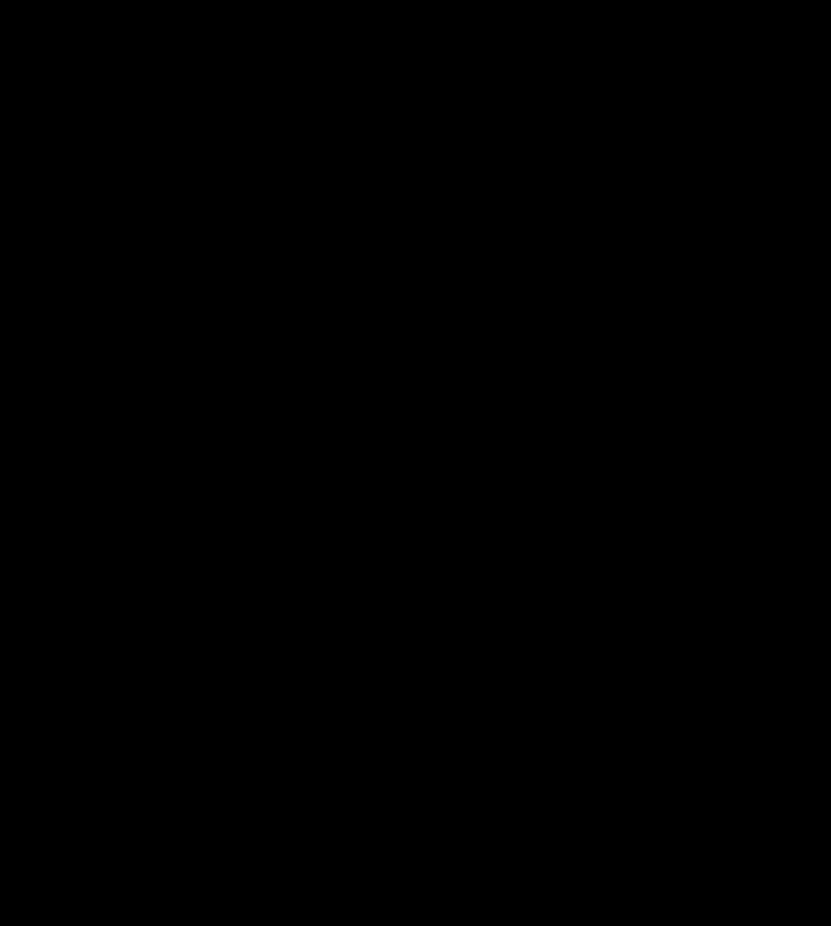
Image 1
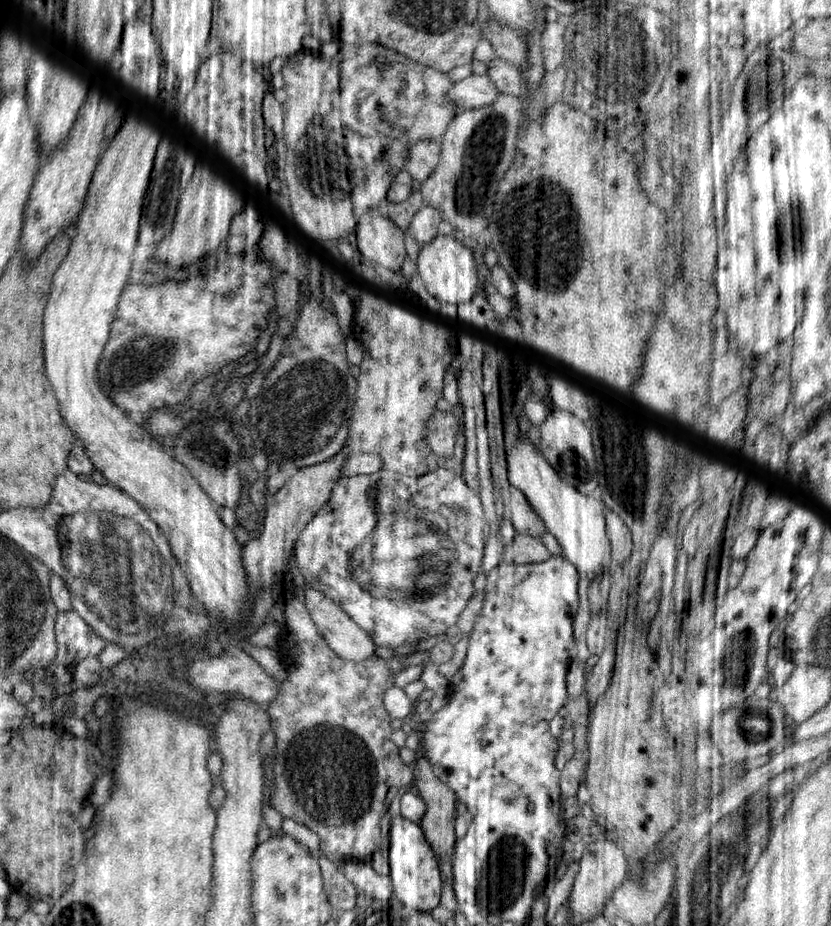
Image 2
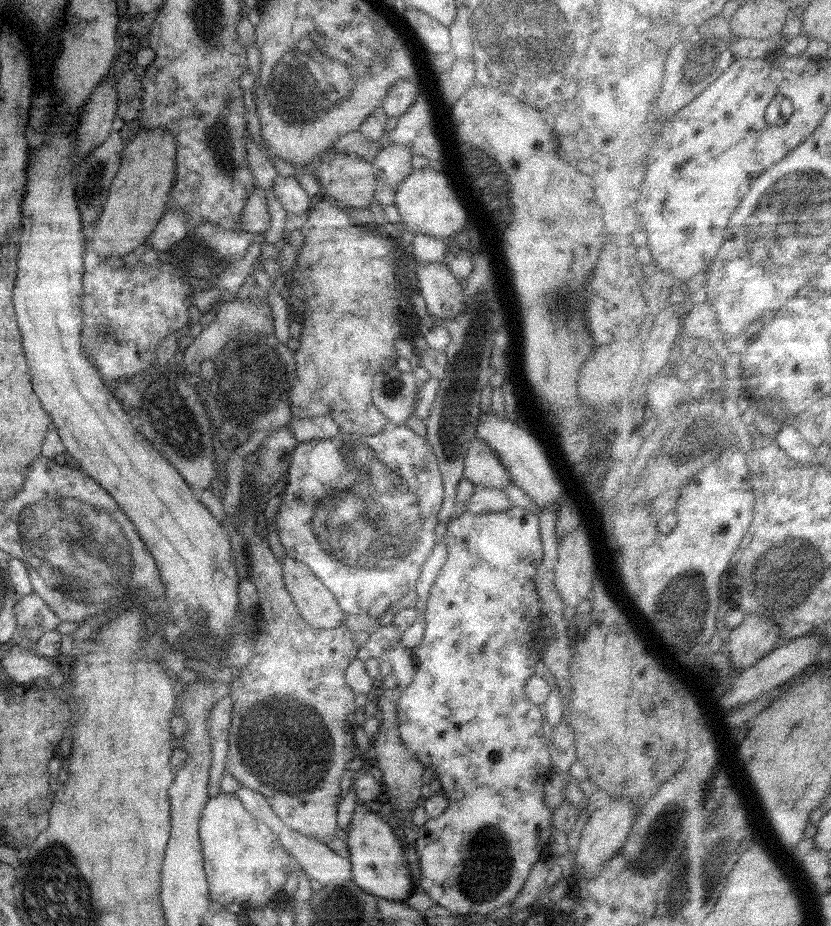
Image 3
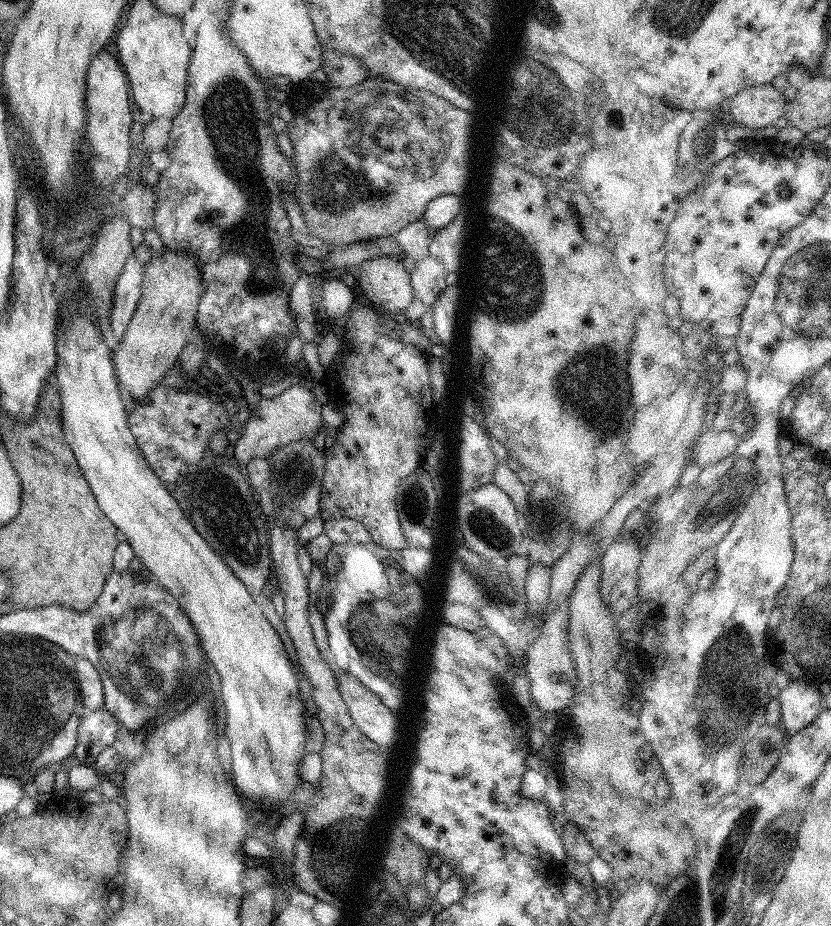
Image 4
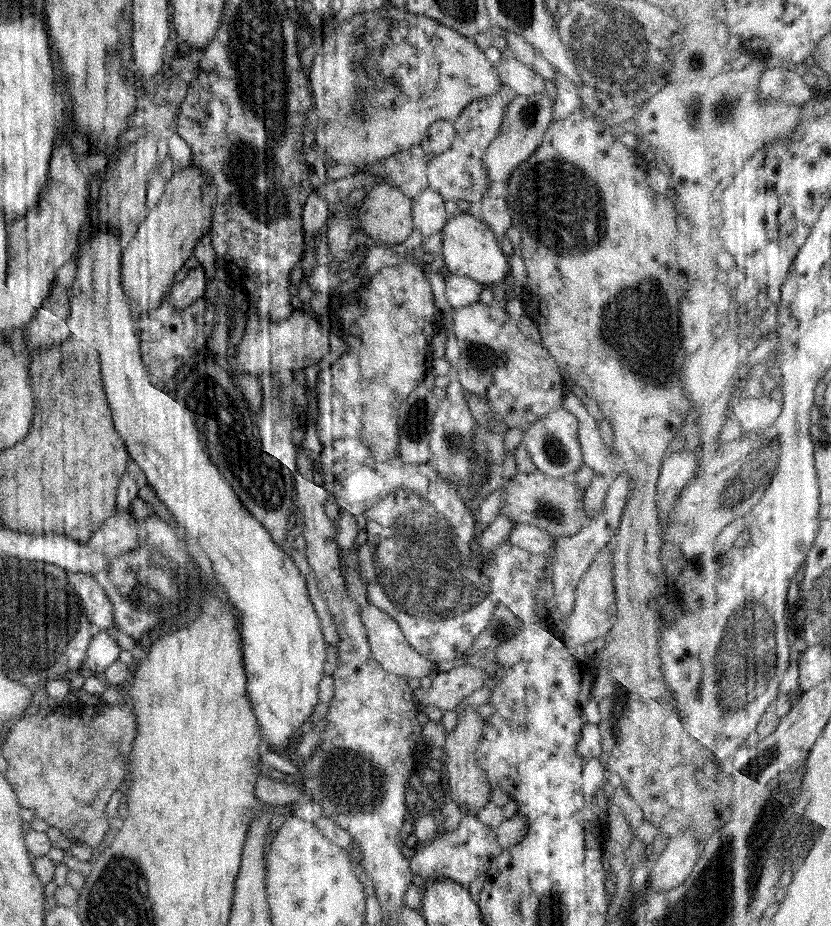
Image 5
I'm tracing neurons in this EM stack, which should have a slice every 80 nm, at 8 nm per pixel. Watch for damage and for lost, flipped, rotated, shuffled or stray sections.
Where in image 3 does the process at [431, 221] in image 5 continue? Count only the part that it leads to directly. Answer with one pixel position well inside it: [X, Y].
[393, 163]

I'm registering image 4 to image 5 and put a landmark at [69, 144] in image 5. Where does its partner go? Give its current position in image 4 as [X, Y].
[33, 255]

